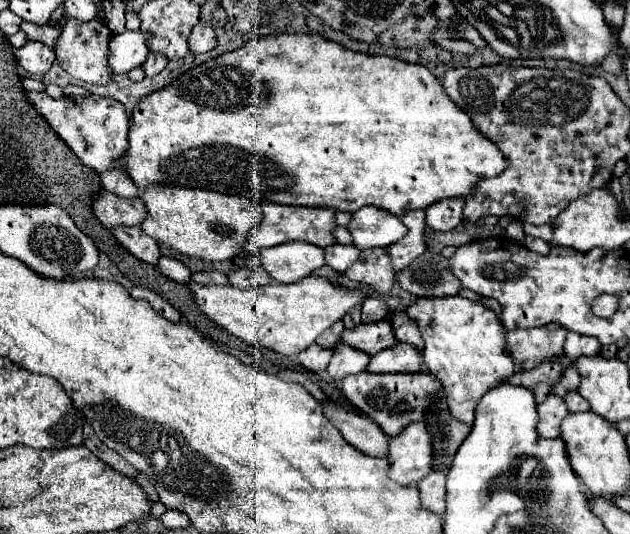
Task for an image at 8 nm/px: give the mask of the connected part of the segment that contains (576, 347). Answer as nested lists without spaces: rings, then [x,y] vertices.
[[[567,331],[567,339],[563,345],[563,355],[571,361],[575,361],[579,355],[597,355],[601,343],[595,341],[595,337],[583,337],[579,333]]]

